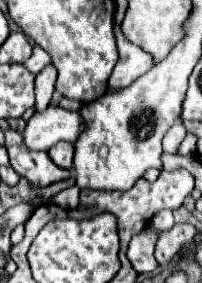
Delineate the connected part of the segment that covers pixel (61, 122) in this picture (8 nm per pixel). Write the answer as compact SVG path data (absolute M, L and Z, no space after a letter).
M48 106L30 118L24 130L24 142L30 150L50 150L58 142L74 144L84 130L80 112L70 112L60 106Z

